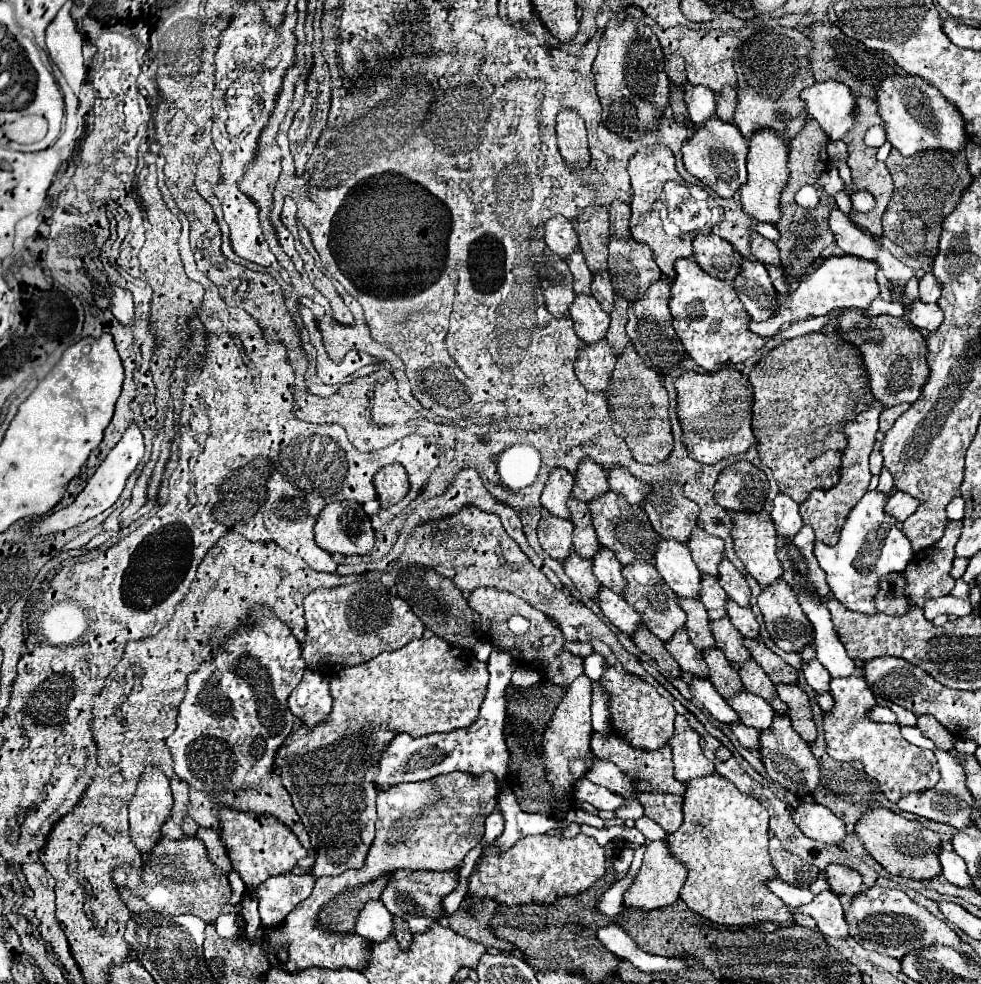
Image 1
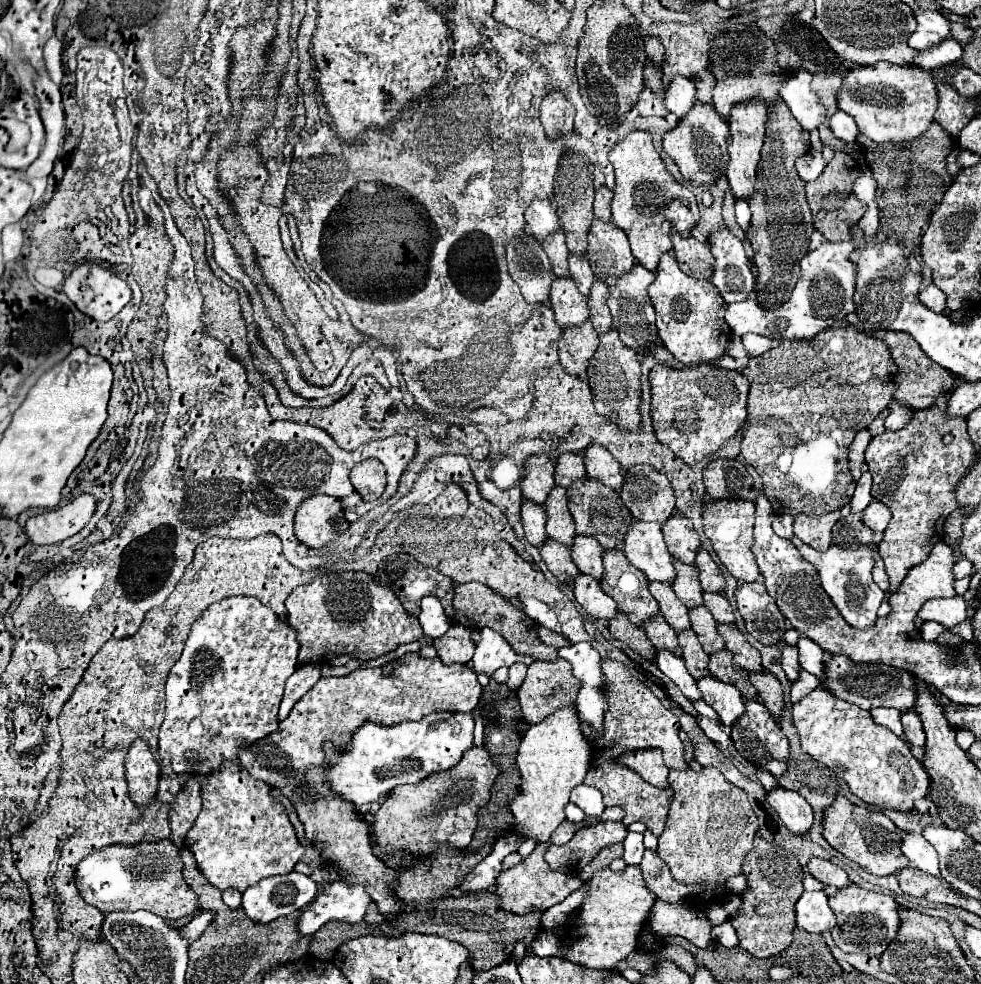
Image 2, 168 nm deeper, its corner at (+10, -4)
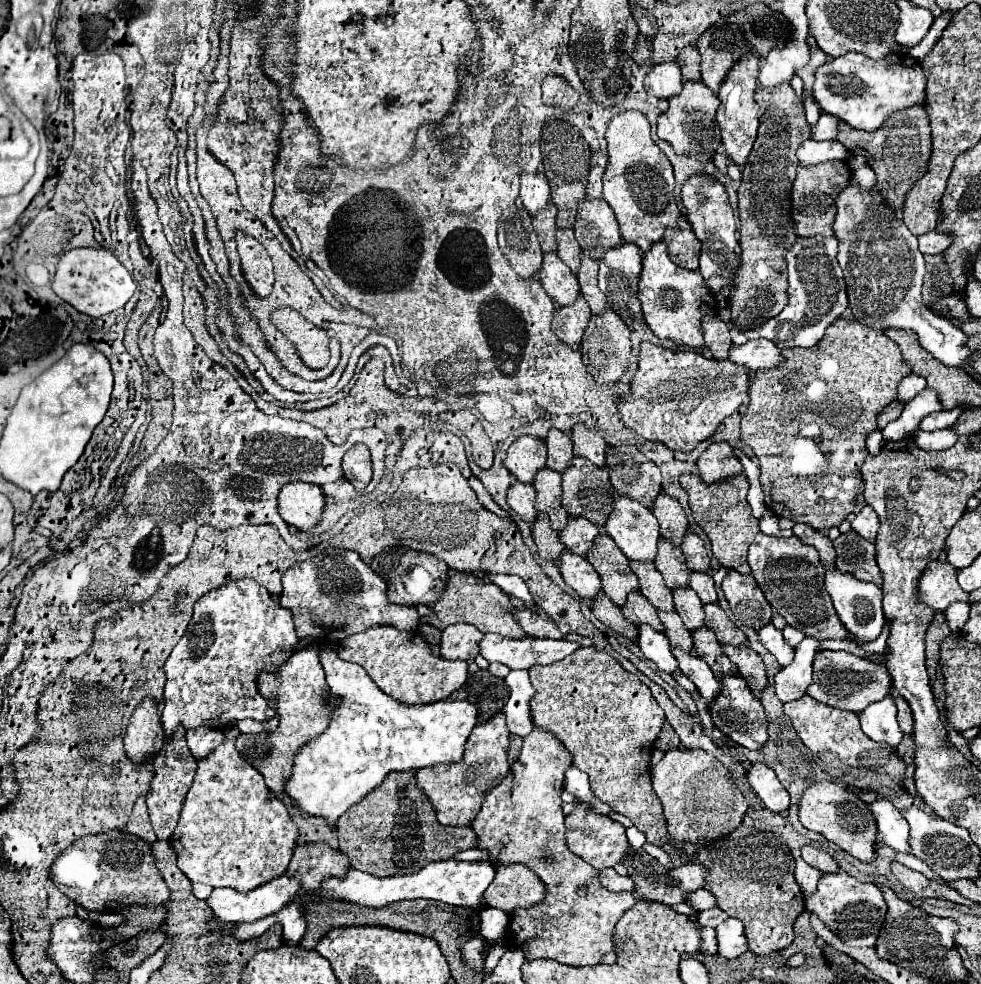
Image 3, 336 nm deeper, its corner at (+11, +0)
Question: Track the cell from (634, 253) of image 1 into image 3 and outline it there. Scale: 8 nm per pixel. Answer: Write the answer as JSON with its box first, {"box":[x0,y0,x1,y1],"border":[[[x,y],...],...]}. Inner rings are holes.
{"box":[574,196,622,258],"border":[[[586,196],[578,202],[578,216],[574,222],[574,236],[584,254],[600,258],[604,250],[620,246],[622,236],[612,208],[604,200]]]}

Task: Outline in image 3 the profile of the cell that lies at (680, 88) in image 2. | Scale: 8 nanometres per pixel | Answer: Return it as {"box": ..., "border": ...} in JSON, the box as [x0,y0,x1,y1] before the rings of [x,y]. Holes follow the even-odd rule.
{"box":[644,62,682,98],"border":[[[660,62],[656,64],[644,78],[644,88],[648,94],[656,98],[670,98],[682,90],[682,74],[676,62]]]}

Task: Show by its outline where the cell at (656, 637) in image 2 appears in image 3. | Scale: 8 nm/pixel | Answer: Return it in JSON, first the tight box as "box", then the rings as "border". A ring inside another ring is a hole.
{"box":[622,592,664,632],"border":[[[630,592],[630,594],[628,594],[626,604],[622,606],[622,614],[624,614],[628,620],[632,620],[634,624],[646,622],[646,624],[654,626],[656,630],[664,632],[664,630],[662,630],[662,624],[658,622],[656,608],[654,608],[640,592]]]}

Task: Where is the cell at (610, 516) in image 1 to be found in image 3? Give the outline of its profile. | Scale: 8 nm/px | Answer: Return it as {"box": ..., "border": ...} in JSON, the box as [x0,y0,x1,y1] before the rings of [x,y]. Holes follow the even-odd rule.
{"box":[562,456,614,524],"border":[[[574,456],[568,468],[562,472],[562,506],[570,516],[586,516],[594,524],[604,524],[606,514],[610,514],[610,506],[614,502],[614,488],[610,486],[608,474],[602,466],[592,464],[588,458]]]}

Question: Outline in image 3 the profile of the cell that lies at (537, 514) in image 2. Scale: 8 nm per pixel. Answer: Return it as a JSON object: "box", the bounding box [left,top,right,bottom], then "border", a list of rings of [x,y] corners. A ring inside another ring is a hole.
{"box":[508,482,536,522],"border":[[[514,482],[508,490],[508,506],[524,520],[524,522],[534,522],[536,520],[536,510],[534,510],[534,486],[524,484],[524,482]]]}

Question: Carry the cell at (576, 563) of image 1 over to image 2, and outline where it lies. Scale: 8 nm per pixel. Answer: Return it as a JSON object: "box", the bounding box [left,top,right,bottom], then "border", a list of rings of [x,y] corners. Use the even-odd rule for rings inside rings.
{"box":[541,540,579,584],"border":[[[547,540],[541,546],[541,558],[559,582],[571,584],[579,576],[579,568],[575,566],[575,562],[571,558],[571,548],[567,548],[559,542]]]}

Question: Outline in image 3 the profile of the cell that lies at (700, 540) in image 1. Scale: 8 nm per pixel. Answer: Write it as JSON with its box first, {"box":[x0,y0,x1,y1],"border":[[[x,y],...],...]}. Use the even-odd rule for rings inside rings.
{"box":[652,494,688,546],"border":[[[658,494],[658,498],[654,498],[652,512],[660,524],[660,536],[680,546],[688,530],[688,520],[678,500],[670,498],[668,494]]]}

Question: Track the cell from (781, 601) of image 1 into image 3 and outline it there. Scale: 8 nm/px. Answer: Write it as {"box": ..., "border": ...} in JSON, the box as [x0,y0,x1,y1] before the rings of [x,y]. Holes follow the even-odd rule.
{"box":[722,572,772,630],"border":[[[728,572],[728,576],[722,580],[722,592],[730,604],[732,614],[744,626],[758,630],[758,626],[766,626],[772,620],[772,606],[752,576]]]}

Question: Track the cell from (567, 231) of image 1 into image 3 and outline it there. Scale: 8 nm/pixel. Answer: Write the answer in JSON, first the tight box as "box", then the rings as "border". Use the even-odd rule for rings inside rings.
{"box":[520,172,550,214],"border":[[[524,172],[520,176],[520,198],[524,202],[524,208],[530,214],[542,210],[550,198],[550,186],[548,186],[548,180],[544,178],[544,174]]]}

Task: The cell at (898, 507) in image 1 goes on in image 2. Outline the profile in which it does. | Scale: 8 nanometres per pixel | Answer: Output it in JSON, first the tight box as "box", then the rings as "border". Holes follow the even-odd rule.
{"box":[863,500,891,532],"border":[[[873,500],[863,512],[863,522],[873,532],[883,532],[887,528],[889,520],[891,520],[891,510],[883,502],[877,502],[877,500]]]}

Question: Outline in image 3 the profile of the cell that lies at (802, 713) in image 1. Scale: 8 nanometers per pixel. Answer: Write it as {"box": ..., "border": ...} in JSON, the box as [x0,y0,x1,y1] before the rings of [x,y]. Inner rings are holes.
{"box":[722,646,768,696],"border":[[[722,646],[722,650],[730,658],[730,662],[738,668],[740,676],[748,682],[754,696],[758,696],[762,688],[766,688],[768,684],[762,658],[750,646]]]}

